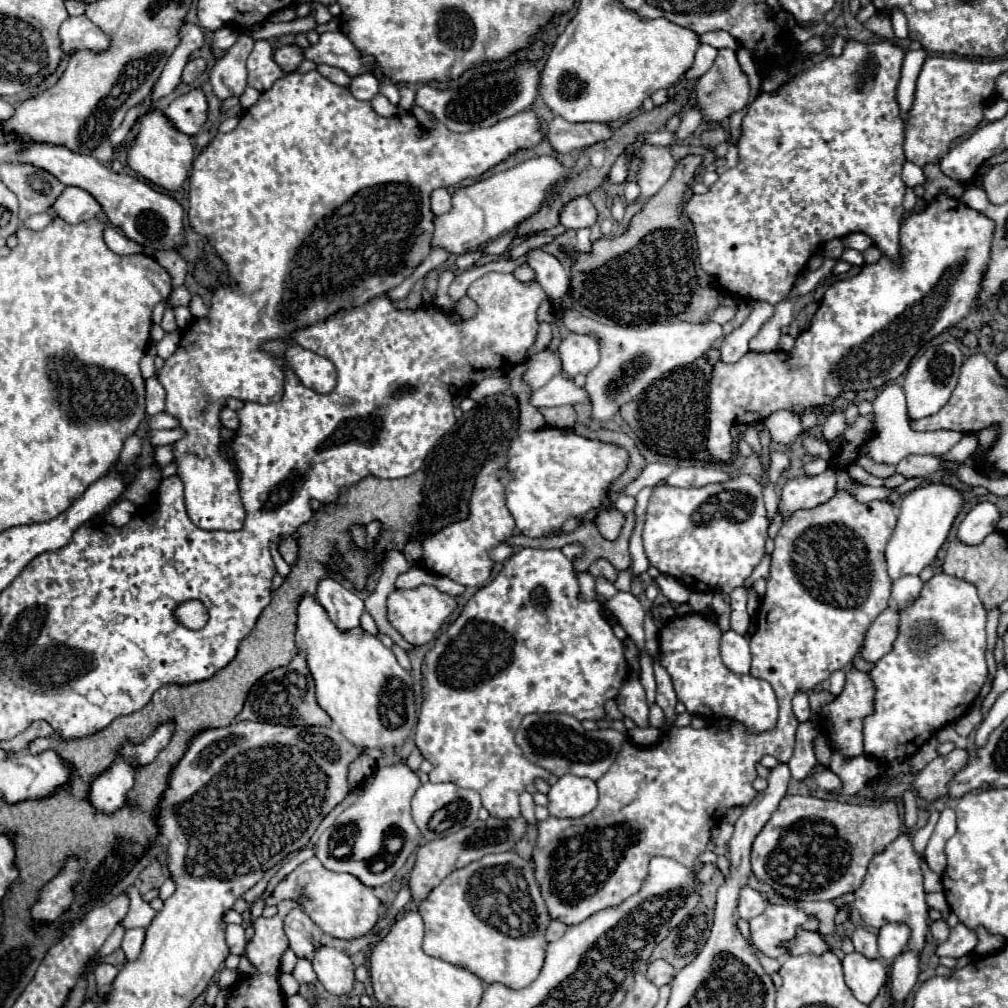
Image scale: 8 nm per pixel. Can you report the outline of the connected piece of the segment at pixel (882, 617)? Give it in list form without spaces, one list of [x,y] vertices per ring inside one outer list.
[[[890,605],[870,625],[864,639],[864,647],[860,651],[862,657],[872,663],[882,659],[888,651],[892,651],[892,643],[896,641],[898,631],[900,631],[900,613],[896,605]]]

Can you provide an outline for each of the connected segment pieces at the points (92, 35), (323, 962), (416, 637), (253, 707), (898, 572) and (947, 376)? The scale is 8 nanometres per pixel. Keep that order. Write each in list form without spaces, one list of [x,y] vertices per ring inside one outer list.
[[[86,15],[68,17],[58,31],[60,37],[60,49],[62,55],[72,55],[76,51],[92,51],[92,53],[104,53],[112,45],[112,37],[100,31]]]
[[[320,947],[314,955],[314,971],[318,981],[332,993],[332,995],[346,995],[352,991],[354,979],[354,965],[346,953],[340,953],[330,947]]]
[[[418,587],[418,589],[396,589],[388,597],[388,621],[402,633],[402,637],[410,645],[424,645],[434,639],[436,631],[442,627],[446,617],[456,609],[456,599],[436,591],[434,587]]]
[[[298,653],[288,665],[266,673],[248,693],[244,709],[236,715],[236,721],[266,721],[282,725],[332,725],[328,713],[318,705],[314,695],[314,679],[302,653]]]
[[[928,483],[924,487],[918,487],[902,497],[900,513],[896,531],[888,541],[886,547],[886,563],[888,563],[888,575],[892,581],[904,577],[904,575],[918,575],[926,565],[930,565],[942,547],[942,543],[948,537],[948,531],[952,527],[954,517],[958,515],[962,507],[960,493],[942,483]]]
[[[942,343],[936,347],[928,347],[922,355],[918,355],[906,371],[906,381],[904,381],[904,391],[908,399],[908,415],[912,419],[922,419],[928,415],[934,415],[940,411],[942,405],[948,403],[960,375],[964,355],[958,345],[954,343]]]

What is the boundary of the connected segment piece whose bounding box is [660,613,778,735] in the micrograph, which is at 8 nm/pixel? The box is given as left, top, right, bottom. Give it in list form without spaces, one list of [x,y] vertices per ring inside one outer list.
[[[700,613],[676,617],[672,623],[676,623],[676,627],[666,625],[660,631],[660,655],[662,665],[672,677],[678,699],[686,705],[686,711],[690,715],[700,715],[706,719],[726,717],[744,725],[744,729],[754,735],[774,729],[778,721],[778,703],[770,683],[752,675],[736,675],[722,663],[722,629],[718,623],[706,619]]]

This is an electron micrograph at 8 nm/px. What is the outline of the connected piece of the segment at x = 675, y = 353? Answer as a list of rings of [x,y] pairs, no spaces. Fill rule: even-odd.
[[[570,311],[562,315],[564,325],[574,333],[586,333],[594,337],[600,345],[600,363],[586,375],[584,389],[592,397],[592,417],[596,421],[612,419],[620,405],[640,395],[654,379],[672,371],[674,367],[684,367],[704,355],[722,337],[722,327],[714,321],[704,323],[668,323],[668,325],[602,325],[582,313]]]

